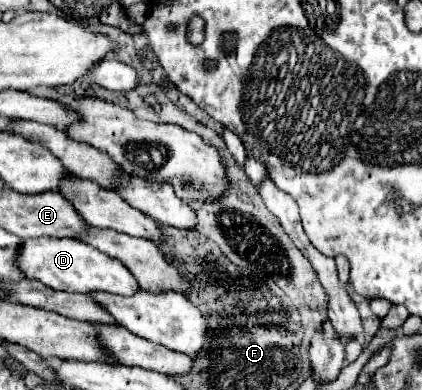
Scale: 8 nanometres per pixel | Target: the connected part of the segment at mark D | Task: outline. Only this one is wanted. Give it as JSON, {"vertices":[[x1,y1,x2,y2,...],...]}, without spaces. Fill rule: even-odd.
{"vertices":[[56,238,28,240,24,246,20,246,18,266,28,278,40,280,44,286,52,290,78,292,78,294,108,292,120,296,132,296,134,292,140,290,136,278,120,260,110,258,108,254,78,240,56,240]]}

